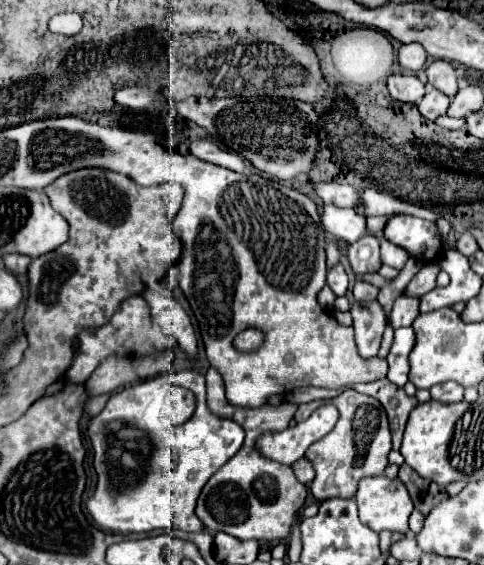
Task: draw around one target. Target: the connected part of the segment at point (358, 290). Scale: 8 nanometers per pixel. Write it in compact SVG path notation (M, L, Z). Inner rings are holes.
M356 282L354 288L352 288L352 294L356 300L376 300L378 296L378 288L372 286L372 284L366 284L366 282Z

